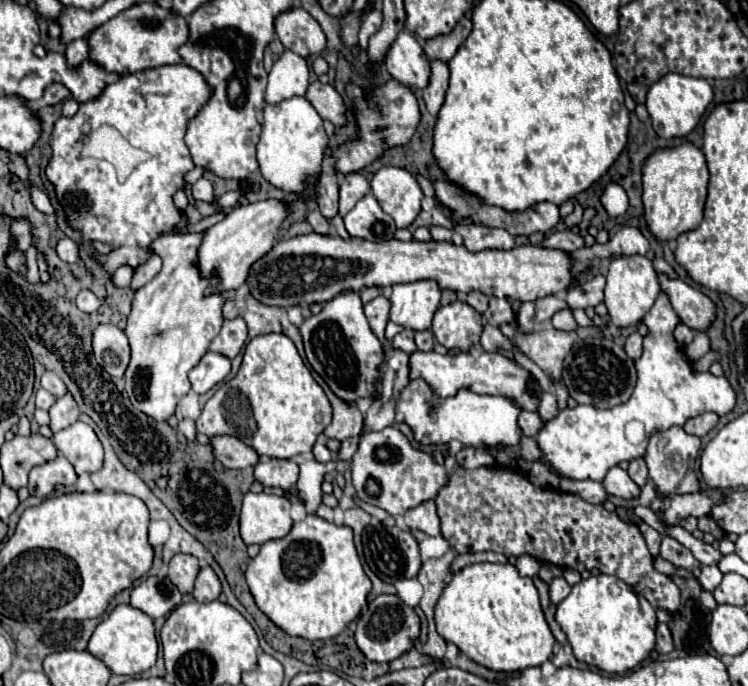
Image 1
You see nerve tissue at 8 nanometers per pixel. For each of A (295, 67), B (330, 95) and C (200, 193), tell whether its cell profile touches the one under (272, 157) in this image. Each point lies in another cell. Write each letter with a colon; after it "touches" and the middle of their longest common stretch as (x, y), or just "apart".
A: touches (287, 98)
B: touches (313, 107)
C: apart

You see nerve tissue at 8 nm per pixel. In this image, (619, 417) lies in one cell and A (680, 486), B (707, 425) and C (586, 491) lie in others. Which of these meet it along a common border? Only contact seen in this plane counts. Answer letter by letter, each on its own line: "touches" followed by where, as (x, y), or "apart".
A: touches (666, 430)
B: touches (701, 414)
C: touches (579, 479)

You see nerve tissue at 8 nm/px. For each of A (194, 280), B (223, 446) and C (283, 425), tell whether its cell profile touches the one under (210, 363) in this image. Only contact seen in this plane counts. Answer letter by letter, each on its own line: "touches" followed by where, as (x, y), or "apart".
A: touches (192, 368)
B: apart
C: touches (216, 386)

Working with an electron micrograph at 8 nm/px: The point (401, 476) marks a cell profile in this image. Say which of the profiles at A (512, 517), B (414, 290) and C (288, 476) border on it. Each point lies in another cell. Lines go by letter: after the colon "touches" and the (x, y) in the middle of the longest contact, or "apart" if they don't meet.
A: touches (443, 487)
B: apart
C: apart

